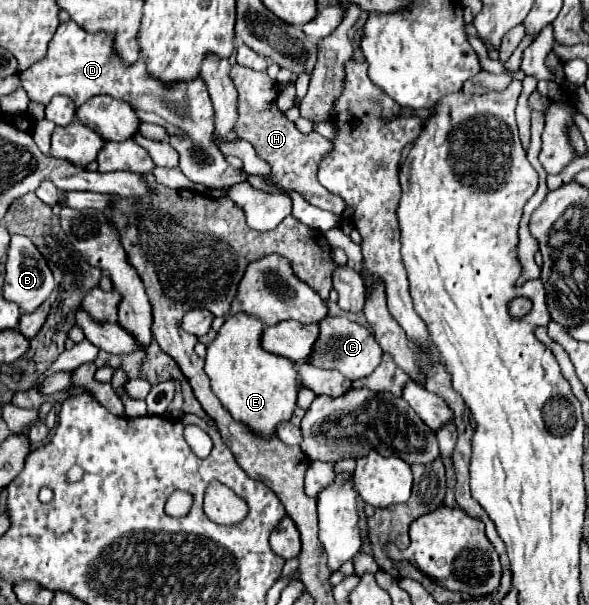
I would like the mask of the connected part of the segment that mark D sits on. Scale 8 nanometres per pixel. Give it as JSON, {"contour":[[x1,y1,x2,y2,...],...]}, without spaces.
{"contour":[[71,20,59,24,43,60,23,70,19,78,33,102,47,104,53,96,61,94,69,96,75,106,81,106,91,96,109,94,113,98,135,104,145,112,159,114,169,124,181,130,181,136,169,136,167,142,179,152,179,168,191,182,203,184,205,188,213,190,247,180,247,174,243,170,227,164,223,152,213,142,211,98,207,94,207,88,203,86,203,80,199,78,199,82,191,82,191,86,183,86,183,90,159,90,159,86,155,86,155,82,151,82,147,74,143,74,141,58,133,66,123,66,119,58,115,58,115,52,111,50,111,38,107,38,107,34,87,34]]}

